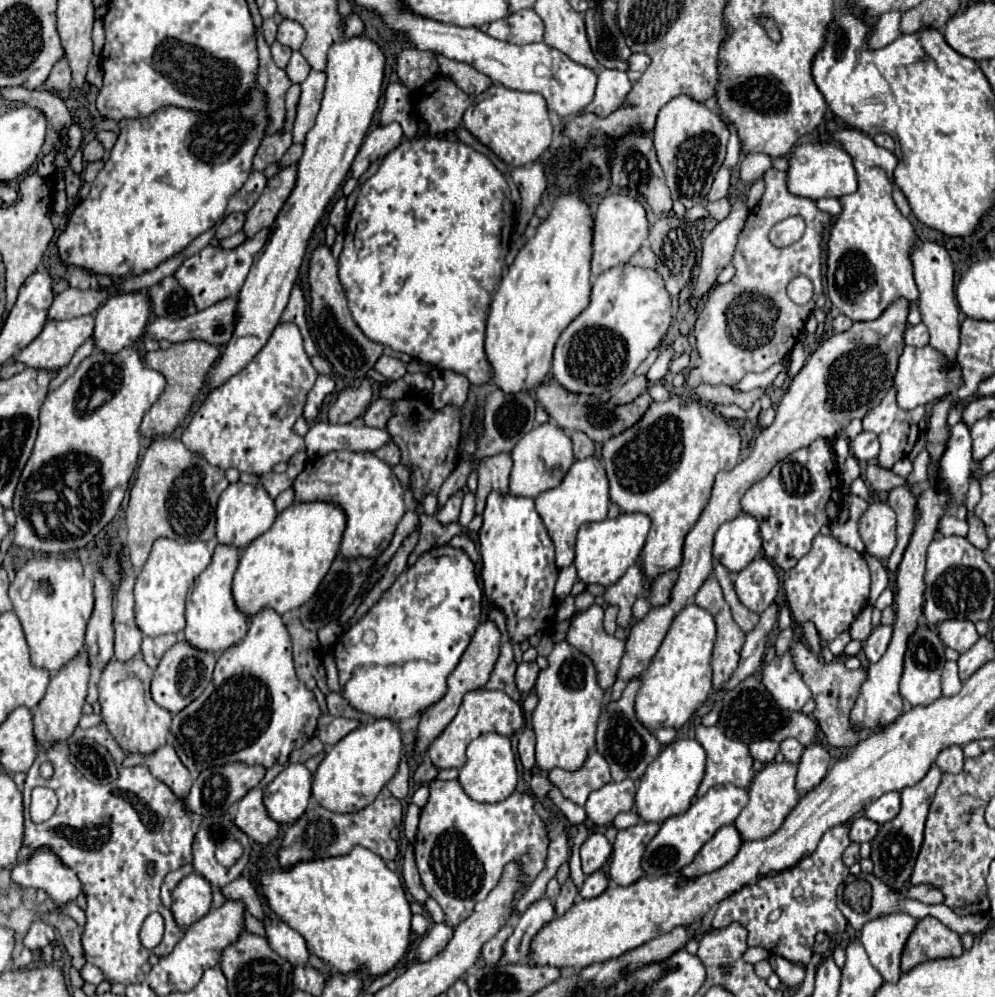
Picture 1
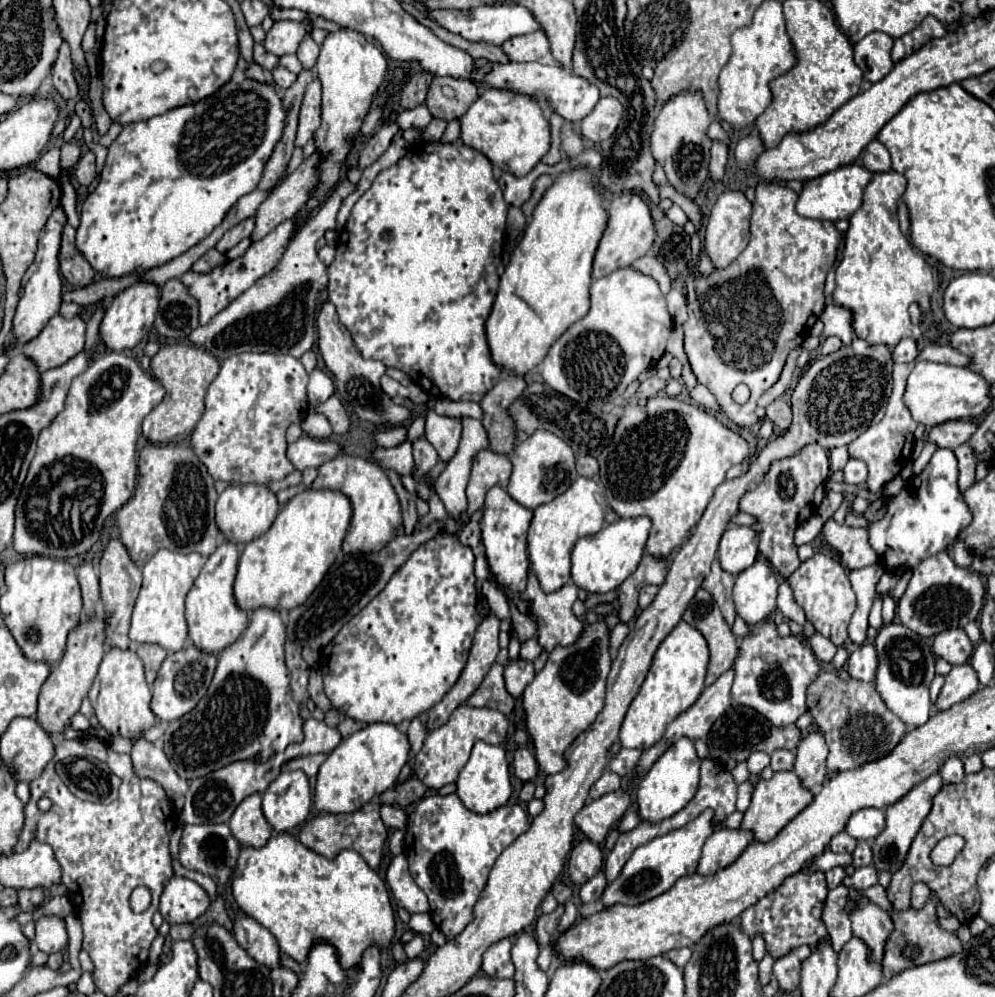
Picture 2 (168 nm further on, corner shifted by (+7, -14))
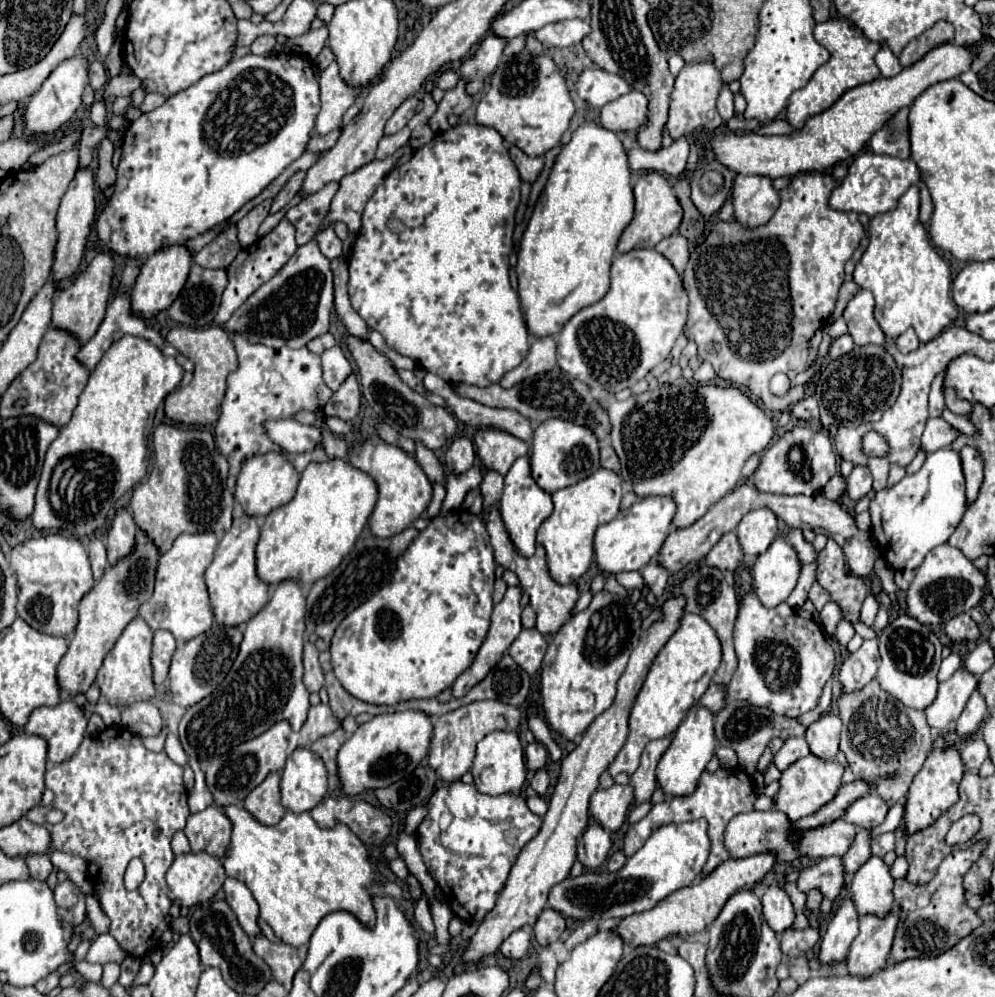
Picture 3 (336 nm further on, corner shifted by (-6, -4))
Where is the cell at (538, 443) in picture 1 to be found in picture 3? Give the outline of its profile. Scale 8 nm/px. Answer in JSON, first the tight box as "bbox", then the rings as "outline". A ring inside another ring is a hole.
{"bbox":[530,418,600,494],"outline":[[[550,418],[550,420],[544,420],[534,430],[532,454],[530,454],[530,470],[532,470],[532,478],[536,480],[536,484],[544,492],[552,494],[552,492],[556,492],[560,488],[572,486],[572,484],[588,478],[598,468],[600,468],[598,440],[588,428],[578,426],[574,422],[568,422],[568,420]]]}

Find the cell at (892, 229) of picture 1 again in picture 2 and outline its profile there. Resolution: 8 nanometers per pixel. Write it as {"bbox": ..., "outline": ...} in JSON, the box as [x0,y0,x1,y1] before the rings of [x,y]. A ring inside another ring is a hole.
{"bbox":[833,174,935,348],"outline":[[[875,174],[865,190],[863,206],[849,218],[843,258],[835,270],[837,286],[833,302],[851,308],[855,334],[869,344],[885,344],[889,348],[897,346],[905,336],[915,340],[923,336],[923,322],[913,324],[907,310],[911,304],[917,304],[921,308],[921,318],[925,318],[925,314],[931,312],[931,296],[935,290],[931,268],[899,230],[897,204],[905,186],[907,180],[903,174]]]}

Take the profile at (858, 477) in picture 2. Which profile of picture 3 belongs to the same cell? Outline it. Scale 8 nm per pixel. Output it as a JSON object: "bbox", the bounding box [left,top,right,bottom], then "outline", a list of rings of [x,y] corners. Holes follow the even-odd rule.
{"bbox":[848,466,872,500],"outline":[[[856,466],[848,476],[848,496],[852,500],[860,500],[872,490],[872,474],[864,466]]]}

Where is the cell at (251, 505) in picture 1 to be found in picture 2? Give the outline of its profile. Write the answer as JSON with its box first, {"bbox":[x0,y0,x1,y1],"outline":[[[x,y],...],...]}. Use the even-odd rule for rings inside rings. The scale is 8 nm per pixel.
{"bbox":[215,482,279,544],"outline":[[[255,482],[231,484],[219,494],[215,520],[225,538],[231,538],[231,542],[235,544],[247,544],[251,542],[251,538],[257,538],[259,534],[263,534],[263,530],[267,530],[267,526],[271,526],[277,512],[279,512],[277,494],[271,492],[265,484],[255,484]]]}

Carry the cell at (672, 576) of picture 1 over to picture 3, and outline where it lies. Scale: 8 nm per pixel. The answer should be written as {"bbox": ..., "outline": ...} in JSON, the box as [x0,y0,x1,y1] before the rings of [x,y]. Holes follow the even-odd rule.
{"bbox":[642,562,670,598],"outline":[[[650,562],[644,570],[642,576],[646,580],[646,584],[650,586],[650,590],[656,594],[656,598],[662,598],[666,594],[666,586],[668,586],[668,578],[670,574],[658,564],[658,562]]]}

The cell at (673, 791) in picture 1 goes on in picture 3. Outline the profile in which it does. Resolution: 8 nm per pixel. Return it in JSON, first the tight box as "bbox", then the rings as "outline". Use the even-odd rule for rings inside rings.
{"bbox":[656,706,714,796],"outline":[[[692,706],[678,726],[674,740],[670,748],[664,752],[664,756],[658,762],[656,768],[656,782],[662,788],[666,796],[690,796],[696,790],[696,784],[700,782],[702,772],[706,770],[706,764],[714,756],[714,722],[712,712],[700,706]]]}

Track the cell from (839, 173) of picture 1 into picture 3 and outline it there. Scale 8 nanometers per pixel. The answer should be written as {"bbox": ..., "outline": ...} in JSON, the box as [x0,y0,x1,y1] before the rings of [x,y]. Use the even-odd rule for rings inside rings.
{"bbox":[828,152,920,218],"outline":[[[864,152],[860,156],[854,158],[854,162],[848,168],[846,178],[830,192],[828,198],[828,206],[832,210],[848,210],[848,212],[864,212],[870,218],[892,210],[898,202],[898,198],[912,186],[920,182],[920,174],[918,174],[918,166],[914,164],[914,160],[900,160],[894,156],[880,156],[880,154],[872,154],[872,152]]]}

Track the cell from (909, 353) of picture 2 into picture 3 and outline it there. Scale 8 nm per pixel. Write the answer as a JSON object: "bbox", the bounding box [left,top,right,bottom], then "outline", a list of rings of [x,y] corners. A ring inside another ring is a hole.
{"bbox":[896,328,920,354],"outline":[[[908,328],[902,336],[898,336],[898,338],[896,338],[896,346],[898,346],[898,350],[900,350],[902,354],[914,352],[914,350],[920,346],[920,340],[918,340],[914,328]]]}

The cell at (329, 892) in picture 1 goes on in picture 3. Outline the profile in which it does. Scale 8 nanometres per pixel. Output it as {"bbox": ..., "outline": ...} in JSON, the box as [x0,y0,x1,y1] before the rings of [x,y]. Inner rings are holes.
{"bbox":[222,806,386,946],"outline":[[[228,806],[224,812],[232,820],[232,842],[228,856],[222,860],[224,870],[228,876],[244,882],[250,888],[260,906],[260,918],[272,926],[274,934],[282,938],[282,942],[290,946],[308,944],[316,924],[328,912],[352,912],[358,920],[364,920],[364,924],[372,924],[372,920],[376,920],[376,910],[372,908],[372,888],[386,882],[386,876],[376,870],[370,852],[346,824],[336,824],[334,828],[322,830],[308,812],[286,812],[276,826],[264,826],[258,824],[258,820],[244,808]]]}

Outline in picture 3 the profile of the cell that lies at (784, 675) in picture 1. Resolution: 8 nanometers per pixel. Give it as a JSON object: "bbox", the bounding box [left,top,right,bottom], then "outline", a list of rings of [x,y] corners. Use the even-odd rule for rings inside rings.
{"bbox":[728,566,836,718],"outline":[[[742,566],[734,578],[746,588],[748,594],[740,600],[734,630],[738,670],[728,686],[728,694],[754,706],[770,708],[774,714],[798,718],[818,704],[824,684],[832,678],[836,664],[834,648],[814,620],[804,620],[788,604],[764,608],[752,590],[748,566]]]}

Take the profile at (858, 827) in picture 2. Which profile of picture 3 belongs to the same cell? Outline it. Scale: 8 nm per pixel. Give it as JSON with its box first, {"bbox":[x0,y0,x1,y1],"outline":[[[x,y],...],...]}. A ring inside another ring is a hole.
{"bbox":[844,792,888,830],"outline":[[[870,792],[868,796],[858,798],[856,802],[852,802],[850,808],[846,810],[844,818],[846,818],[846,822],[850,822],[858,828],[870,830],[870,828],[882,824],[886,814],[888,814],[886,800],[882,800],[876,792]]]}

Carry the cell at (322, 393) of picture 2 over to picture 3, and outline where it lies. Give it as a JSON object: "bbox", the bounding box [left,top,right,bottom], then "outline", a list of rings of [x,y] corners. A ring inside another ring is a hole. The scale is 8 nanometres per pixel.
{"bbox":[322,346,352,390],"outline":[[[334,346],[322,354],[322,370],[324,370],[326,386],[330,390],[336,390],[350,376],[352,366],[344,356],[344,350],[340,346]]]}

